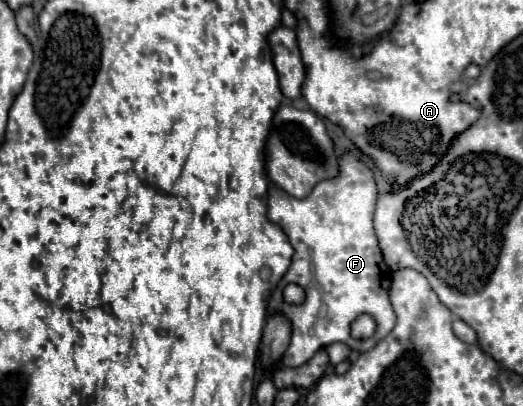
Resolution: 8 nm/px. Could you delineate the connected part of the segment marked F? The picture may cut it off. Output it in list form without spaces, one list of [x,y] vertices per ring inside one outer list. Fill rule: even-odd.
[[[352,154],[342,156],[338,164],[340,176],[334,180],[322,180],[304,200],[288,196],[278,186],[270,188],[268,218],[282,226],[294,248],[292,264],[276,286],[268,308],[268,312],[284,308],[284,312],[292,316],[292,342],[282,356],[284,366],[300,366],[320,348],[334,342],[344,342],[350,348],[366,352],[372,344],[376,344],[376,340],[382,340],[396,322],[388,300],[390,268],[382,260],[372,226],[378,196],[374,174]],[[288,284],[298,284],[304,288],[302,304],[284,302],[282,290]],[[362,314],[374,318],[376,332],[366,340],[356,340],[350,334],[350,324]]]

